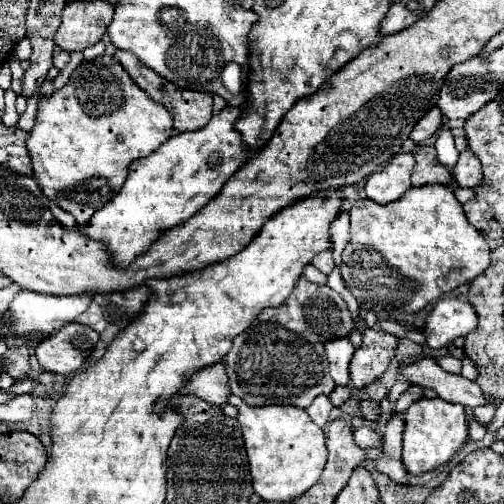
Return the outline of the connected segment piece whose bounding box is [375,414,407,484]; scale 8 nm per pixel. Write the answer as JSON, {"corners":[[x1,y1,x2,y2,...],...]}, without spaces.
{"corners":[[393,414,393,418,387,422,387,432,383,436,383,452,381,458,375,460,377,472,387,474,391,480,399,484,407,484,407,470,401,462,401,436,403,436,403,416]]}

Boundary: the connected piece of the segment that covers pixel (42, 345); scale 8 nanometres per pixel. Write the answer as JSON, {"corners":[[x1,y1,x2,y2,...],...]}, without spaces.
{"corners":[[67,324,59,332,37,342,35,356,47,372,69,374,81,368,89,358,99,334,83,324]]}

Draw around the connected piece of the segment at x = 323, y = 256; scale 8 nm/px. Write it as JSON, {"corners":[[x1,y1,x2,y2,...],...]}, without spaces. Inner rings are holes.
{"corners":[[325,250,325,252,321,252,321,254,317,254,315,258,313,258,313,262,311,262,319,272,323,272,323,274,331,274,331,270,333,270,333,256,331,256,331,250]]}

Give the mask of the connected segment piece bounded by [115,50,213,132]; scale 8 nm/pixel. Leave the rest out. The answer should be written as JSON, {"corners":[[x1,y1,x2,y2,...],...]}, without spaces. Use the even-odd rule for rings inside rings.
{"corners":[[117,50,115,52,115,58,123,64,123,68,129,72,129,76,133,78,133,82,145,90,155,102,163,104,171,116,173,116,173,122,175,122,175,130,179,132,189,132,189,130,199,130,203,128,209,120,211,120,211,112,213,112,213,98,209,94,203,94,203,92,193,92,193,90,181,90,177,88,175,84,163,80,157,72,153,72,151,68,147,68,145,64,139,62,139,58,133,54,133,52,125,52,125,50]]}

